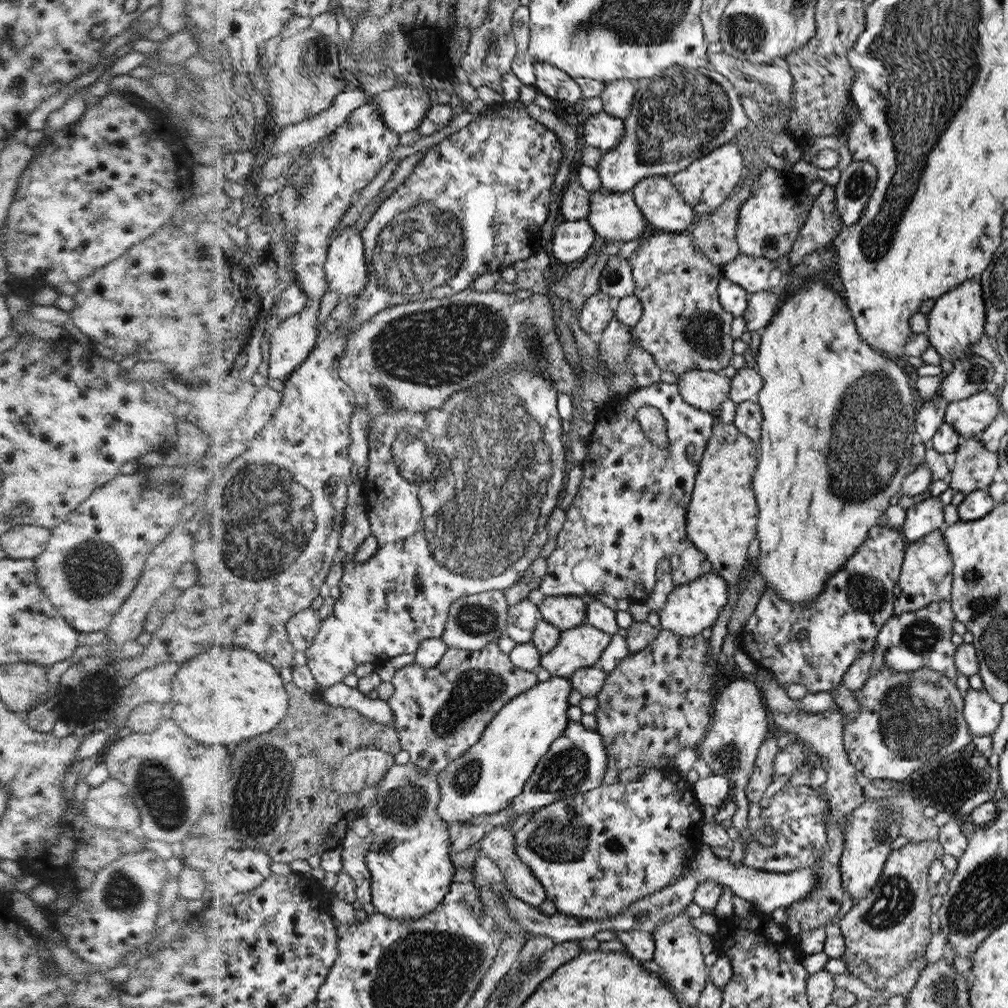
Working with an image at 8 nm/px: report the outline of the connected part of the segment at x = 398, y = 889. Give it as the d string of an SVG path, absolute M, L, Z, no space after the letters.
M418 765L393 766L390 774L380 784L377 800L369 806L366 820L376 835L367 861L373 874L373 898L378 913L397 918L400 924L404 920L422 919L443 904L451 893L454 884L456 865L452 861L452 842L450 841L450 824L440 815L440 801L443 800L443 787L439 781L428 780L428 773Z

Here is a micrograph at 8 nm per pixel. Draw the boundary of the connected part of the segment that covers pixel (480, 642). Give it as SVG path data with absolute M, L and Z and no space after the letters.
M502 590L460 597L460 600L454 602L450 609L450 620L443 639L450 647L462 650L480 650L490 641L497 640L506 634L508 607L509 604Z

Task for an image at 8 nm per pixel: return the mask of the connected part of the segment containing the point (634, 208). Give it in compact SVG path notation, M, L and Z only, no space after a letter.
M600 188L591 191L591 194L593 196L591 216L586 220L594 228L600 241L620 245L636 240L644 234L646 226L651 225L639 204L636 204L632 190L618 194Z

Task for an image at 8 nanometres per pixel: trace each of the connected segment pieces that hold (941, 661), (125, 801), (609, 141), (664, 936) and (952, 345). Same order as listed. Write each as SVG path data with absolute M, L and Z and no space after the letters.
M941 600L901 615L890 617L888 626L880 629L880 648L883 650L885 665L896 672L914 672L924 667L940 671L950 678L958 678L960 673L954 664L957 645L950 641L955 613L951 603Z
M108 777L98 786L90 786L85 800L88 823L99 828L137 831L141 826L138 807L125 784Z
M584 111L580 123L585 144L595 146L604 153L613 149L623 135L623 119L614 118L604 111L595 114Z
M684 907L677 917L662 923L651 935L654 939L654 961L662 967L664 982L676 993L686 1005L695 1005L699 1001L702 990L707 986L709 968L704 963L702 949L700 948L699 930L690 923L688 907Z
M971 278L962 284L951 288L947 293L936 299L932 310L927 314L929 322L926 338L941 358L946 358L954 364L965 358L970 351L968 346L978 343L984 332L984 308L986 300L982 300L983 285L978 278Z

